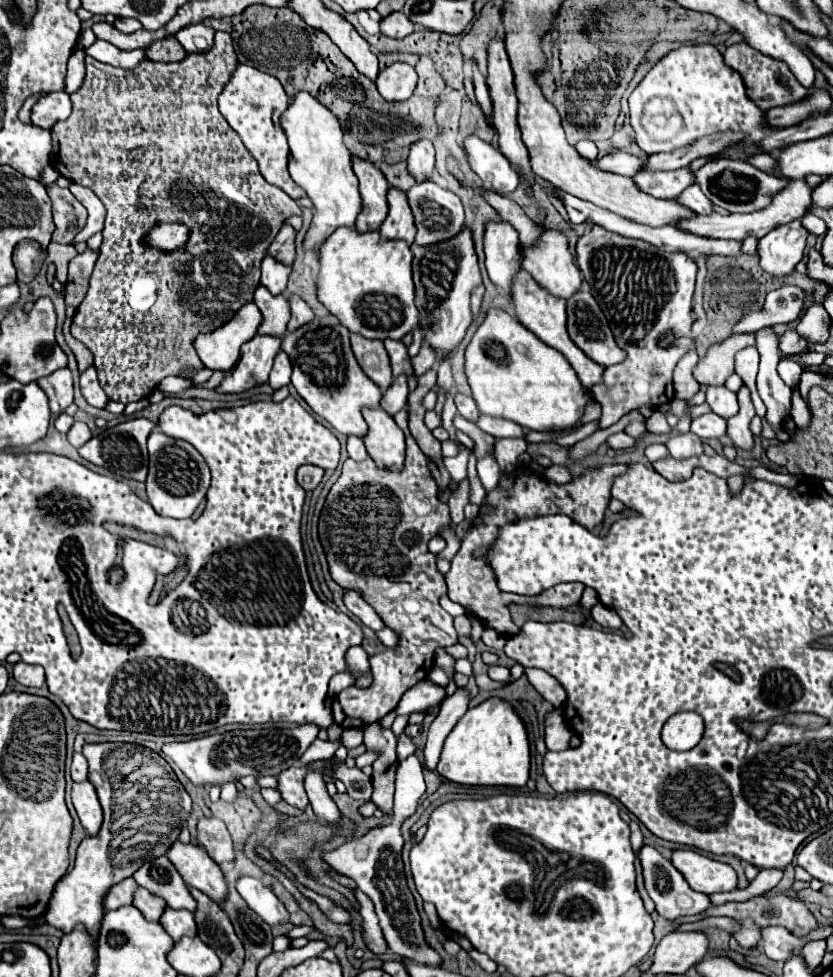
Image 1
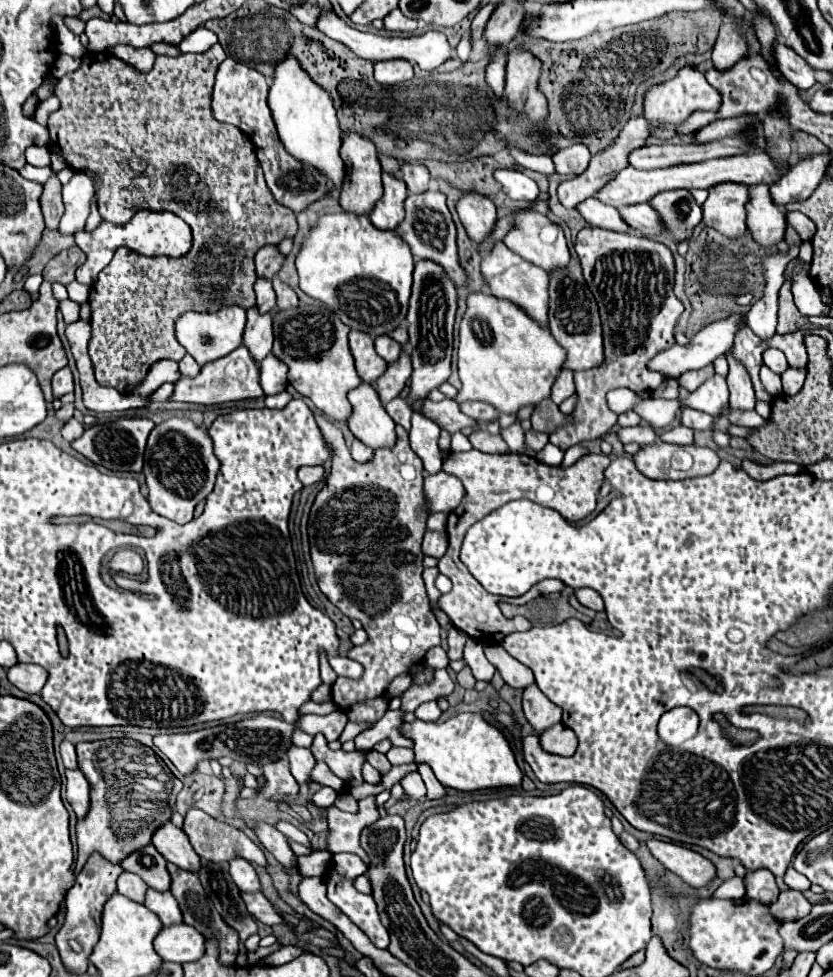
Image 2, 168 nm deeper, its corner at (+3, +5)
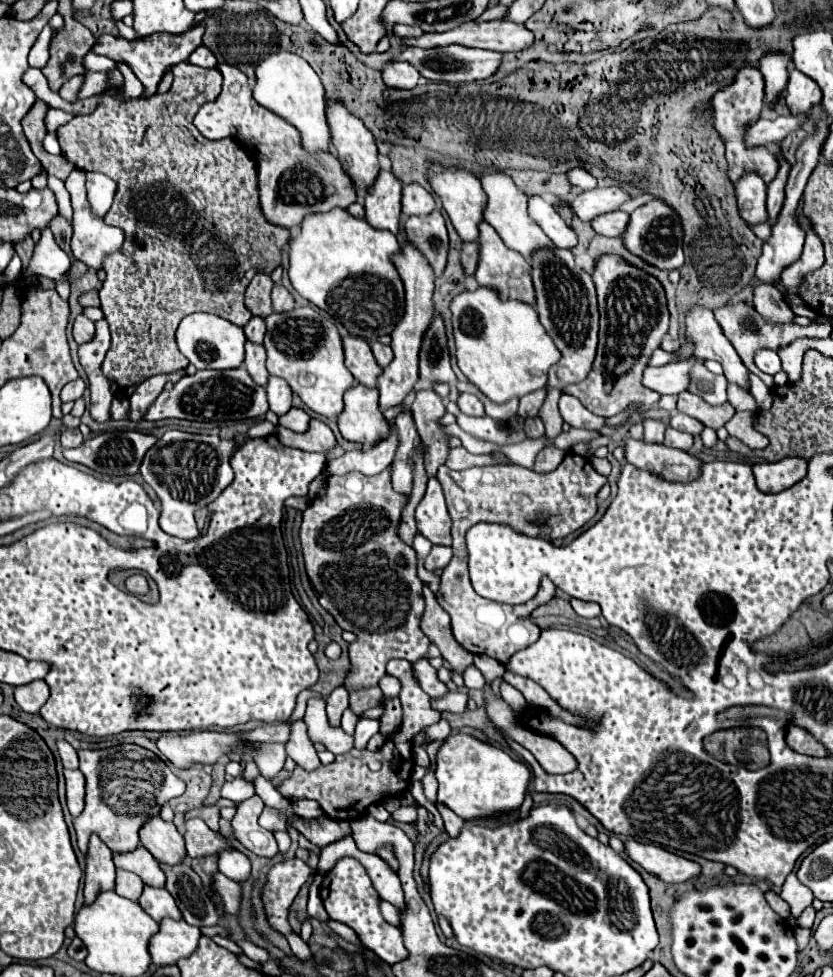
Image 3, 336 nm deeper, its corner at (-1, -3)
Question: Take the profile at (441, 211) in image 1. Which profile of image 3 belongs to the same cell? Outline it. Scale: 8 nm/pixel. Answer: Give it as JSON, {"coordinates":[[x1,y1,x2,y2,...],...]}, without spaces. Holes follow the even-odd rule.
{"coordinates":[[434,209,424,217,408,217,406,239,422,251,422,255,434,267,436,277,440,277,444,273,448,257,448,233,442,213]]}

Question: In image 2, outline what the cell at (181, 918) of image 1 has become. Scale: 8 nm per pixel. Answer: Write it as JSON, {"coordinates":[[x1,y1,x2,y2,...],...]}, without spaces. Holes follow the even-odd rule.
{"coordinates":[[148,889,148,899,144,901,144,905,160,917,164,927,182,923,182,911,172,893,160,893,160,891]]}

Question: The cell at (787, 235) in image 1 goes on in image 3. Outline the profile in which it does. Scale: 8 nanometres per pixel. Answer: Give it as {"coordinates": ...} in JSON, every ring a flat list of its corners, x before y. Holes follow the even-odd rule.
{"coordinates":[[746,173,734,183,738,213,746,223,766,221,766,183,756,173]]}

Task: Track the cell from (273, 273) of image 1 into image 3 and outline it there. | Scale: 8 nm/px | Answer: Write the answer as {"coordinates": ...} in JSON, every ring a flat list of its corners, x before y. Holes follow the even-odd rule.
{"coordinates":[[252,317,248,325,244,327,244,335,252,343,262,343,264,339,264,319,262,317]]}

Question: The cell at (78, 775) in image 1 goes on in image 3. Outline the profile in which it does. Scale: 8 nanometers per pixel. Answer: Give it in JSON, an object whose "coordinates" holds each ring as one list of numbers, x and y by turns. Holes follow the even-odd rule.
{"coordinates":[[56,739,56,745,58,745,58,753,60,753,64,769,78,769,76,749,66,739]]}

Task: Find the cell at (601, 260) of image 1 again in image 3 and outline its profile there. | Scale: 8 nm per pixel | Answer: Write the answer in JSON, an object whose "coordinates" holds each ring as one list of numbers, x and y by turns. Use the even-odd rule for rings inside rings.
{"coordinates":[[604,255,598,259,596,269,592,273,596,291,598,291,598,307,600,307,600,333,598,333,598,351,596,351,596,359,592,363,592,369,588,373,588,377,580,383,572,383,568,385,562,393,570,393,576,399,582,401,582,405,586,409,590,409,592,413,600,415,600,417,612,417,618,415,622,411,628,409,628,405,638,405,638,413,646,413,650,411,660,395,652,393,650,389,644,389,640,385,640,377,644,367,648,365,648,359,652,355,652,351,656,347,660,347,662,337,668,331,668,309,666,309,666,297,664,297,664,289,662,285,650,277,648,273,628,265,626,261,612,257,612,255]]}

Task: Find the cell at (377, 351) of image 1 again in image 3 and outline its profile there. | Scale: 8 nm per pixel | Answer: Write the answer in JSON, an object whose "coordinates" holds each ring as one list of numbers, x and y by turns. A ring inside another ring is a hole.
{"coordinates":[[354,335,342,337,342,345,346,367,354,375,354,379,366,387,376,387,376,379,382,373,382,367,376,365,370,345]]}

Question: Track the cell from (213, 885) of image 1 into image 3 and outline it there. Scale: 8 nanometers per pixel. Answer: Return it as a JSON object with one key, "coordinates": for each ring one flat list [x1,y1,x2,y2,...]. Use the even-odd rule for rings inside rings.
{"coordinates":[[160,817,148,819,140,829,140,845,144,845,160,863,176,865,186,857,184,837,174,823]]}

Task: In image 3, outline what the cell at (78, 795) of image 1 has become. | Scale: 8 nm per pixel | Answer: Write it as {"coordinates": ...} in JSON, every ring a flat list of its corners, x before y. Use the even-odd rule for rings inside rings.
{"coordinates":[[66,769,66,803,72,817,80,815,80,809,84,809,84,775,80,771]]}

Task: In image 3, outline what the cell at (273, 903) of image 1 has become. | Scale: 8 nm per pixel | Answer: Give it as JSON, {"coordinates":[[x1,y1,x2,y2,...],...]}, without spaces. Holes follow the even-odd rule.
{"coordinates":[[228,845,226,849,218,851,218,869,226,877,240,883,250,877,250,859,232,845]]}

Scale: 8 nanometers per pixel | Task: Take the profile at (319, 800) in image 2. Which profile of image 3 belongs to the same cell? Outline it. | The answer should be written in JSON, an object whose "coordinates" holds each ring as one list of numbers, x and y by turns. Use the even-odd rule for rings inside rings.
{"coordinates":[[308,799,296,801,293,807,295,814,304,818,316,818,323,814,318,802]]}

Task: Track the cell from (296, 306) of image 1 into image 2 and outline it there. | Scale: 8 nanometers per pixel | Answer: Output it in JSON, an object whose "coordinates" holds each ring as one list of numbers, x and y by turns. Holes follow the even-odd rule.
{"coordinates":[[274,277,272,283,274,283,276,297,278,297,278,309,292,309,292,307,298,307,298,297,296,297,296,293,294,293,286,283,282,283,278,277]]}

